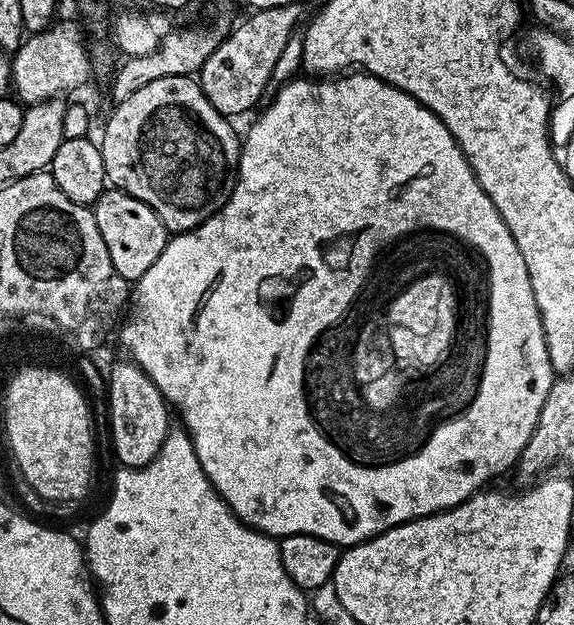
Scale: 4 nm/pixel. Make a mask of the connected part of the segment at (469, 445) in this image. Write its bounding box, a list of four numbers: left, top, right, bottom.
[120,70,556,546]

